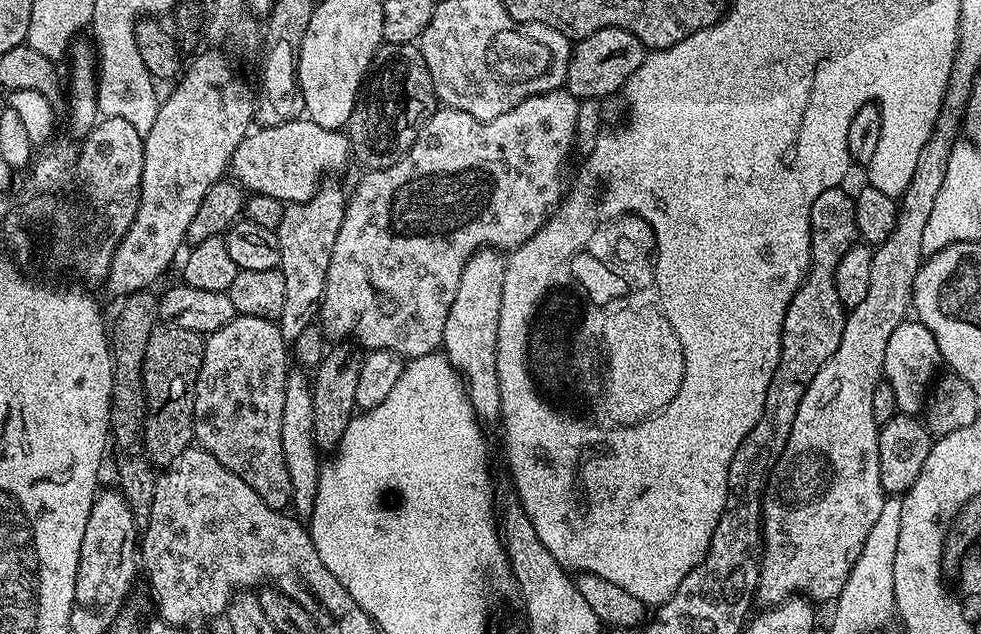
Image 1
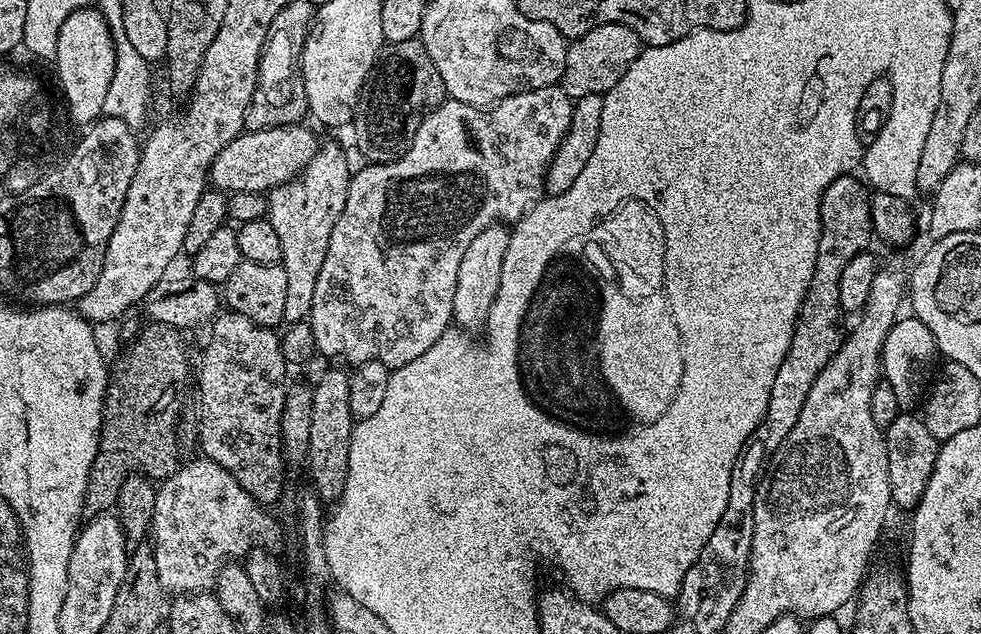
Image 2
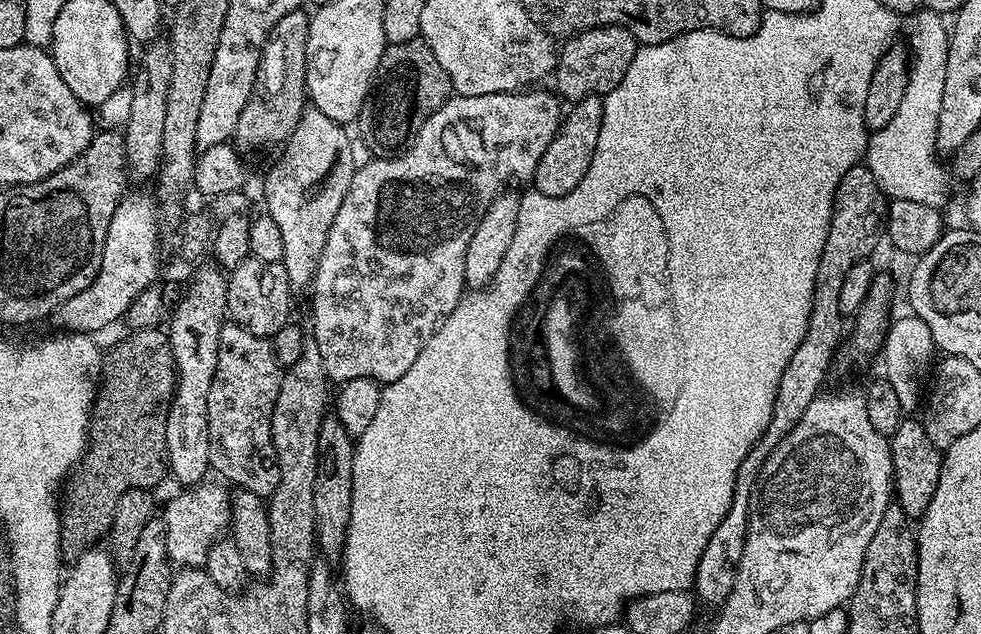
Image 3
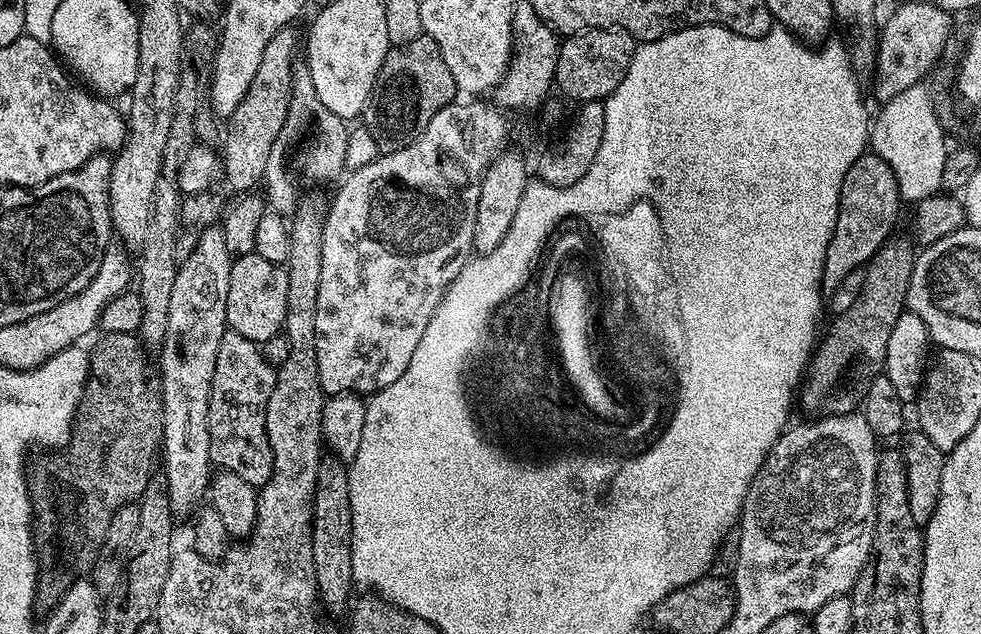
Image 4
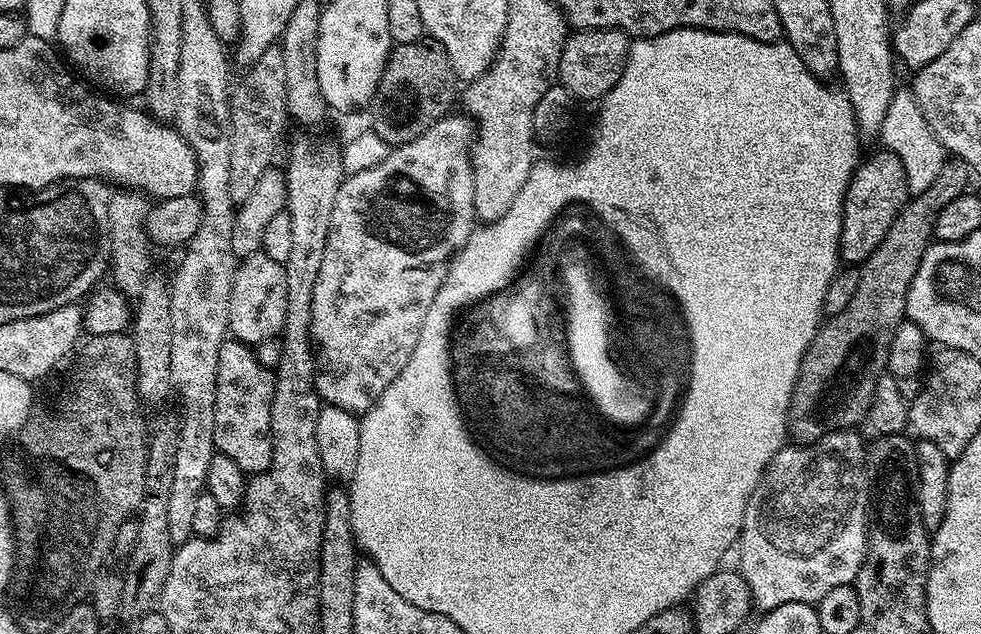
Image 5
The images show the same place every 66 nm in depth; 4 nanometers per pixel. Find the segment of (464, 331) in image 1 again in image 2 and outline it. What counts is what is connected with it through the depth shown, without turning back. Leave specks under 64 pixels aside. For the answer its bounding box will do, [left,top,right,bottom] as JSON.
[453,223,511,329]

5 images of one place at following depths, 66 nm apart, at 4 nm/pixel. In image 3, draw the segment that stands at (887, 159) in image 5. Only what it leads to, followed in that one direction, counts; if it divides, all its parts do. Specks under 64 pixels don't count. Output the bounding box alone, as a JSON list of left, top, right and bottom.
[694,166,886,606]

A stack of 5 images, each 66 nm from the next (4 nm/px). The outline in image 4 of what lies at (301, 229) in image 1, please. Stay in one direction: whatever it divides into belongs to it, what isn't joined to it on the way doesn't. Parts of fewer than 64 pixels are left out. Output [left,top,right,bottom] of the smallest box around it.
[262,58,349,218]

